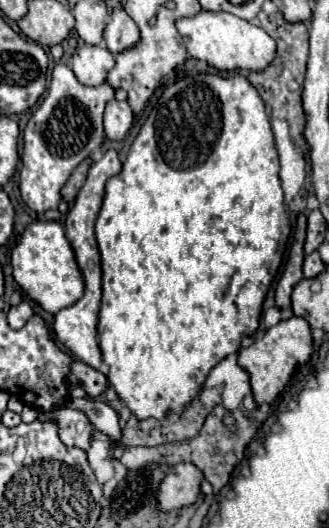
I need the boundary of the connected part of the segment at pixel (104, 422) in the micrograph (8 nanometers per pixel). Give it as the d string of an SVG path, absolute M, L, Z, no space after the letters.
M69 398L65 406L81 410L99 432L109 434L115 440L119 438L121 430L117 424L117 412L109 404L101 400L93 400L93 398Z

